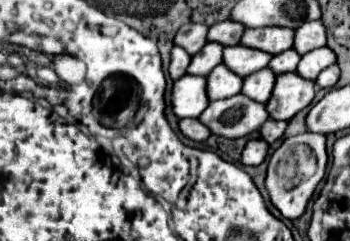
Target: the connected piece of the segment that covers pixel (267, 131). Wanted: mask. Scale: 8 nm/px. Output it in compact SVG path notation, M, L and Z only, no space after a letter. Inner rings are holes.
M268 119L262 127L260 127L260 137L266 141L266 143L274 143L276 139L280 139L284 135L284 129L286 129L286 121L274 121L274 119Z

